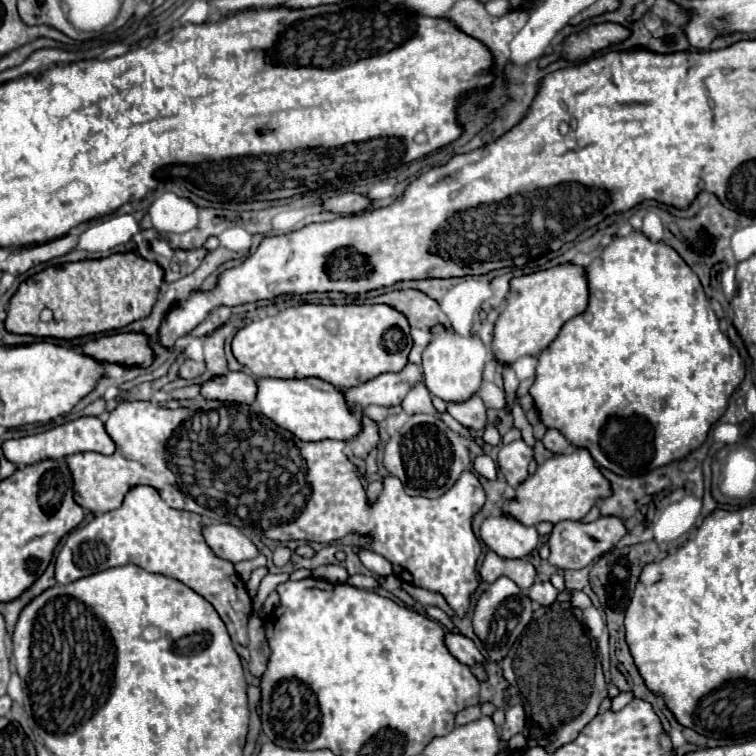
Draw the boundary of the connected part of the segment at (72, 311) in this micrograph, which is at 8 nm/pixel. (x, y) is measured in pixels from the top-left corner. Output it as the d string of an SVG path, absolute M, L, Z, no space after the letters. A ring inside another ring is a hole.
M134 252L48 266L18 286L16 294L10 298L8 318L4 324L12 334L32 334L38 338L52 336L62 340L118 330L150 314L162 280L164 270L156 262L144 260ZM44 308L50 308L54 314L50 324L40 320Z

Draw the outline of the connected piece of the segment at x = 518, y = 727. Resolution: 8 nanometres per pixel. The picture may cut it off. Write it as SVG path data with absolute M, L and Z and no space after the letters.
M522 704L510 706L510 708L506 710L506 722L504 722L504 726L500 728L500 738L502 738L502 740L510 740L514 734L524 732L524 728L526 728L524 706L522 706Z

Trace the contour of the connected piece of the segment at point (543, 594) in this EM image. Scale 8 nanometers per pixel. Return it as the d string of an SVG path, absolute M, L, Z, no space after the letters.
M548 580L546 582L534 582L530 586L530 590L528 590L528 596L544 606L544 604L552 604L556 600L558 590Z

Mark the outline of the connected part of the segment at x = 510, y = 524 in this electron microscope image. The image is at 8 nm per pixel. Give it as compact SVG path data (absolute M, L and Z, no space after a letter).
M504 512L484 518L480 538L492 552L504 558L526 558L538 544L536 526L524 526L514 516Z

